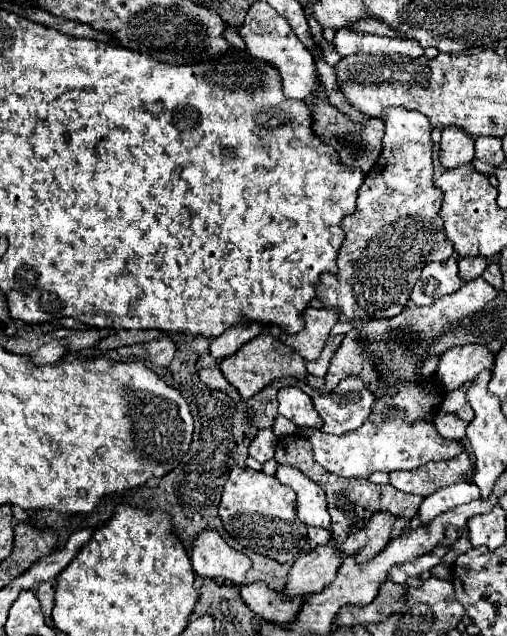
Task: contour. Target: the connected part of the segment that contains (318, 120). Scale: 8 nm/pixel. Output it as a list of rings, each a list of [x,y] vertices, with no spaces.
[[[318,80],[318,92],[314,92],[314,104],[312,104],[312,130],[314,136],[332,146],[338,152],[338,160],[348,168],[360,168],[364,174],[376,164],[380,152],[382,152],[382,136],[384,136],[384,122],[382,120],[364,120],[354,122],[350,116],[340,112],[336,106],[328,102],[328,96],[324,92],[324,84]]]

